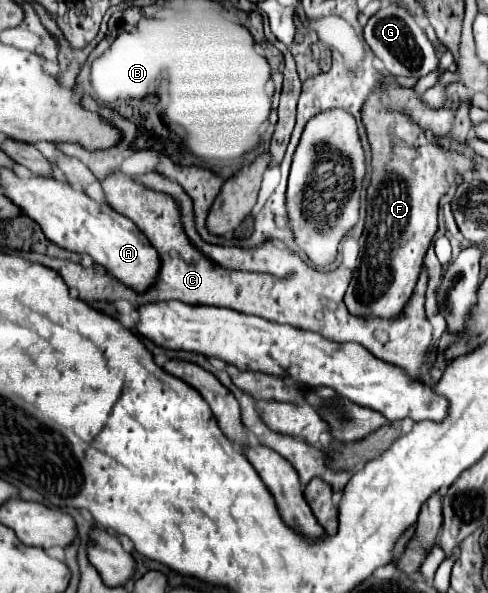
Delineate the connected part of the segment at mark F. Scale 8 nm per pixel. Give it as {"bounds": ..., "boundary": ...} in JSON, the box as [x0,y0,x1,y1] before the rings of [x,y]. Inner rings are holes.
{"bounds":[344,94,472,318],"boundary":[[[372,94],[368,102],[364,104],[362,110],[364,126],[368,132],[368,140],[372,146],[372,178],[368,186],[368,196],[366,196],[366,228],[360,238],[360,256],[358,256],[358,266],[354,270],[352,282],[346,290],[344,302],[350,314],[370,318],[392,318],[400,314],[400,310],[406,306],[408,298],[412,296],[412,290],[416,286],[424,254],[436,234],[438,228],[438,200],[442,194],[448,190],[446,182],[446,168],[454,166],[458,172],[472,170],[472,160],[456,154],[456,152],[446,152],[440,148],[436,142],[428,140],[426,134],[412,124],[406,116],[388,112],[382,104],[382,94]]]}

